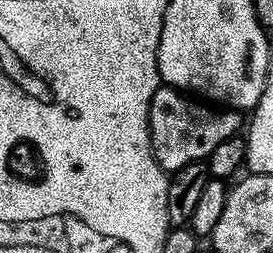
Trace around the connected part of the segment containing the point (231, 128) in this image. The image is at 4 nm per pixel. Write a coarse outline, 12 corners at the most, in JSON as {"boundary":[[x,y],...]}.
{"boundary":[[158,85],[155,160],[172,172],[238,137],[236,109]]}

